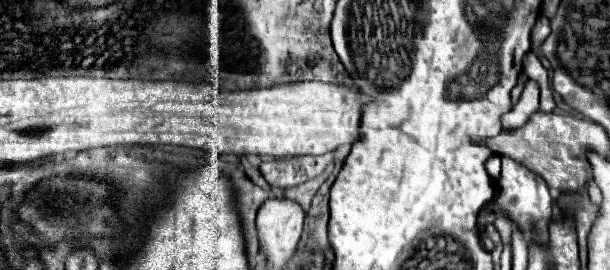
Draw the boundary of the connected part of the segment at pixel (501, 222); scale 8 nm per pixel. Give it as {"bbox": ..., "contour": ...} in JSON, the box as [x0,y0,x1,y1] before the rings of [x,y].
{"bbox":[493,218,513,246],"contour":[[[497,218],[493,224],[495,224],[497,232],[501,234],[501,244],[503,244],[503,246],[511,244],[511,234],[513,234],[513,226],[511,226],[511,222],[509,222],[507,218]]]}

